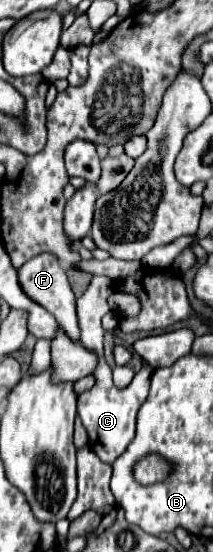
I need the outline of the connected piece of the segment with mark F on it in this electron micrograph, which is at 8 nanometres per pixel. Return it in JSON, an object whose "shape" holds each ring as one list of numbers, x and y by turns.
{"shape":[[41,254,37,258,31,258,29,262,25,262,25,266,21,266,17,270,19,276,19,286,21,290,39,306,43,306,45,310,49,310,55,320,61,324,61,330,67,334,67,338,71,338,73,342,77,342,79,336,79,322,77,322,77,312,75,312,75,296,73,290,67,282,65,270,59,266,57,258,51,258,49,254]]}

